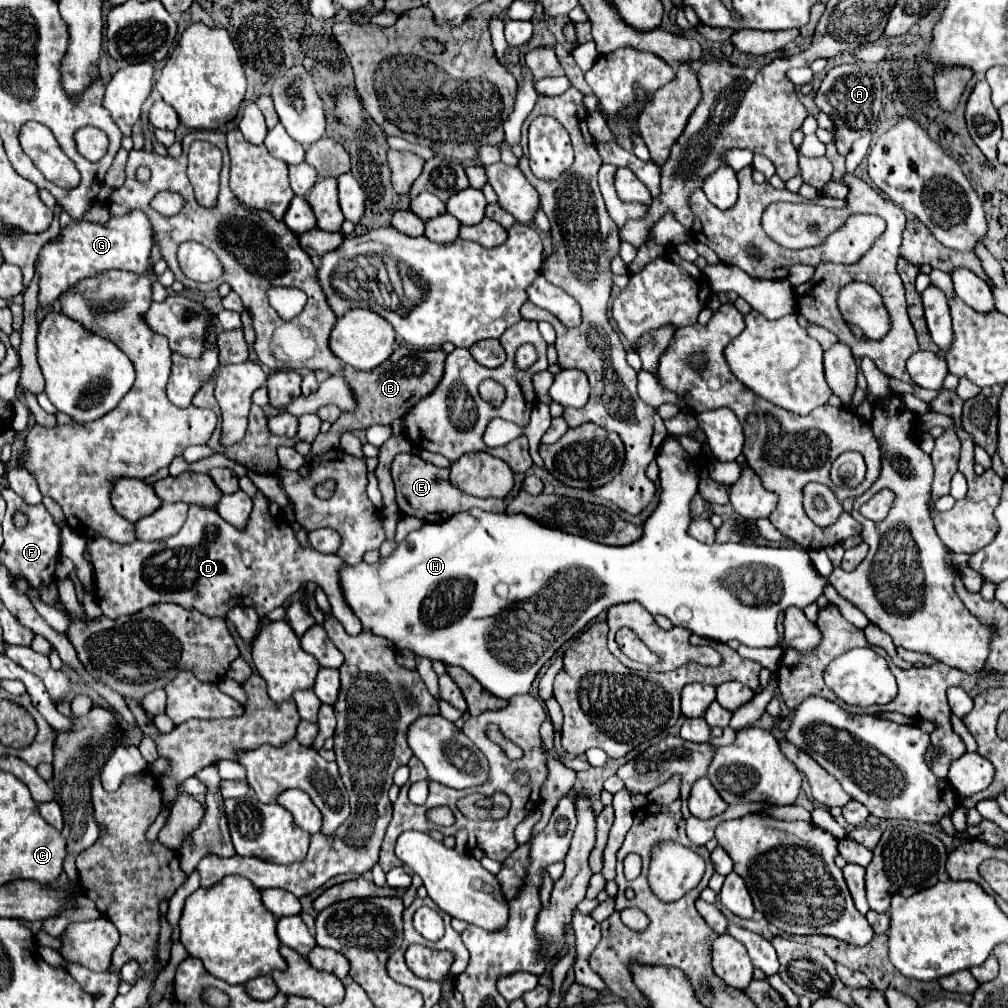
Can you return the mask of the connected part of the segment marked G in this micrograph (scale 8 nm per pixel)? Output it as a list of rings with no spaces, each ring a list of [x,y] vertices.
[[[131,209],[121,217],[111,217],[105,225],[69,223],[61,227],[55,241],[39,251],[35,271],[39,273],[39,307],[47,309],[57,297],[85,277],[93,277],[107,269],[125,269],[147,273],[153,247],[153,225],[141,209]]]

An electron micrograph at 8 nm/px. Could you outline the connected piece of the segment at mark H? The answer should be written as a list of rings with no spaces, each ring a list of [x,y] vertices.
[[[673,437],[663,441],[657,463],[663,489],[659,507],[645,521],[643,537],[631,545],[601,545],[581,535],[549,529],[523,513],[499,515],[473,509],[471,515],[463,511],[443,523],[429,523],[411,531],[387,559],[373,565],[365,561],[357,565],[345,563],[339,573],[345,603],[359,617],[363,629],[393,641],[397,649],[413,651],[417,657],[463,667],[501,699],[527,693],[539,669],[565,641],[577,635],[601,611],[625,601],[639,601],[651,615],[665,615],[673,625],[691,629],[699,637],[723,643],[737,639],[747,647],[779,647],[777,615],[791,605],[805,607],[815,603],[829,581],[815,573],[805,549],[743,543],[705,545],[687,535],[691,523],[689,503],[699,483],[697,469]]]

